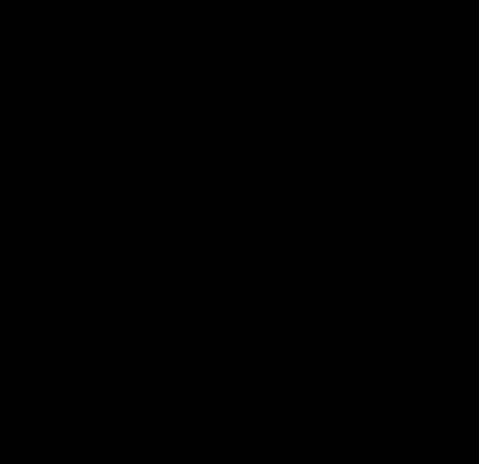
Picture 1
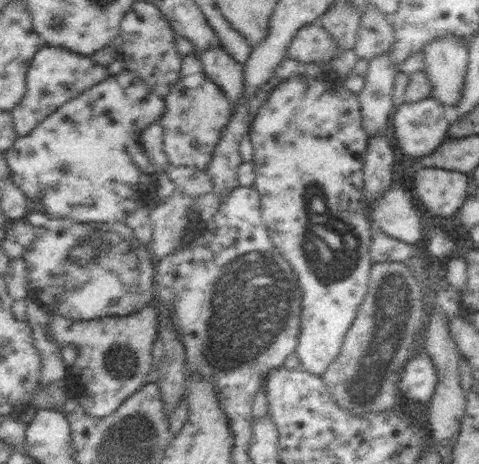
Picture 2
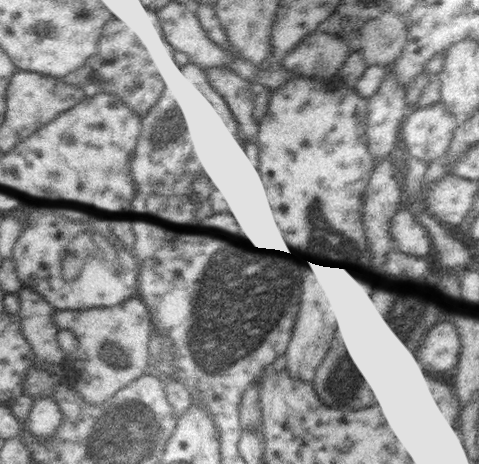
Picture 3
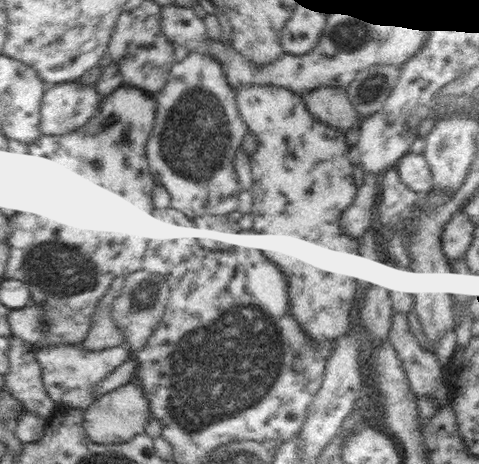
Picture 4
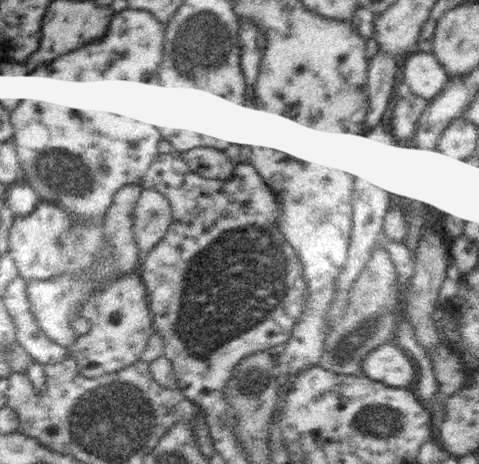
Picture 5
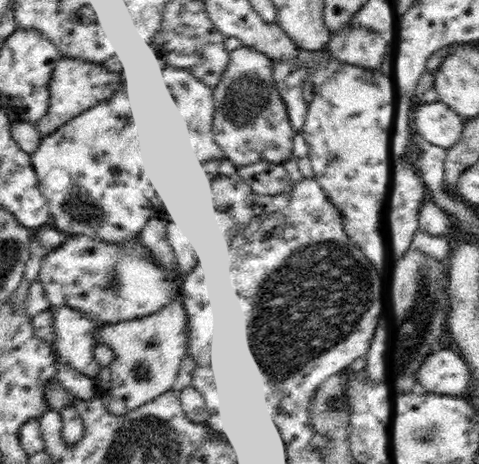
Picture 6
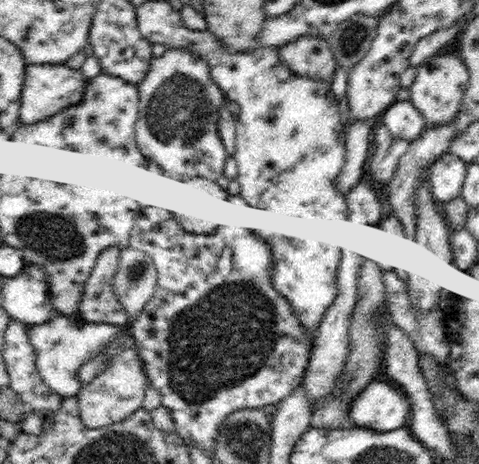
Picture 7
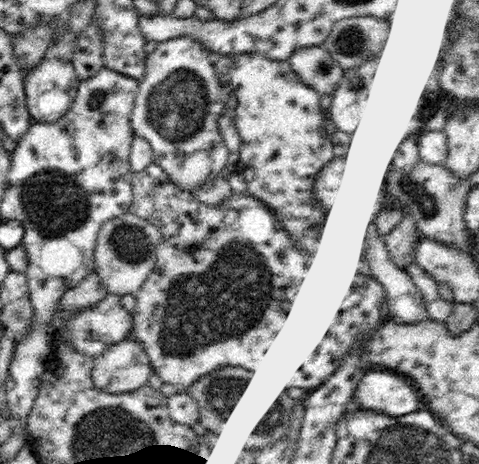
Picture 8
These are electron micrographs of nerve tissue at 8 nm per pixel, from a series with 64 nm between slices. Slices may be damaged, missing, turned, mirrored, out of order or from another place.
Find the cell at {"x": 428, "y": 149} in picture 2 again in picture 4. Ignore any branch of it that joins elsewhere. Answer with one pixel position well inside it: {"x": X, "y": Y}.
{"x": 415, "y": 172}

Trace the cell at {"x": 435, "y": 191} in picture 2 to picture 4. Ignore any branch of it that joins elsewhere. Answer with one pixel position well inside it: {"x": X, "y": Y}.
{"x": 457, "y": 237}

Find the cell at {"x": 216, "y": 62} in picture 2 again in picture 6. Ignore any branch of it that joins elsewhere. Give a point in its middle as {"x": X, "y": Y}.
{"x": 297, "y": 107}

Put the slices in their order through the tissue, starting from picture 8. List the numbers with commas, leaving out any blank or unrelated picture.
8, 4, 7, 5, 6, 3, 2

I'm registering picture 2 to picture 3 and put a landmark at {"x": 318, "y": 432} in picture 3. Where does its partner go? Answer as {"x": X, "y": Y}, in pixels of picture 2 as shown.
{"x": 336, "y": 428}

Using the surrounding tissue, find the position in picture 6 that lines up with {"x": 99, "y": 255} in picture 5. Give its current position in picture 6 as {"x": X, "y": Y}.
{"x": 138, "y": 283}

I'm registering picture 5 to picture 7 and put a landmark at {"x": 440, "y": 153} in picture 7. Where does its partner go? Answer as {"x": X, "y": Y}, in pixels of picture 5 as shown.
{"x": 456, "y": 117}

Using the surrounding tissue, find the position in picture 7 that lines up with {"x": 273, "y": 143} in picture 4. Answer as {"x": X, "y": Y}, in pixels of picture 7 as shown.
{"x": 257, "y": 110}

